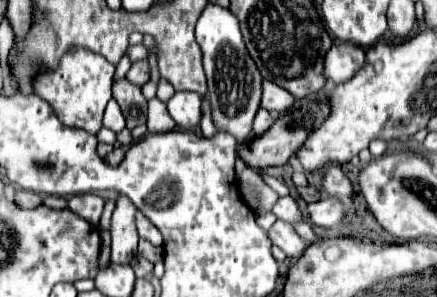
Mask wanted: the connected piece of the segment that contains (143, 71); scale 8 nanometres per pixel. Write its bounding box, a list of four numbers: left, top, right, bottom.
[126,59,150,85]

